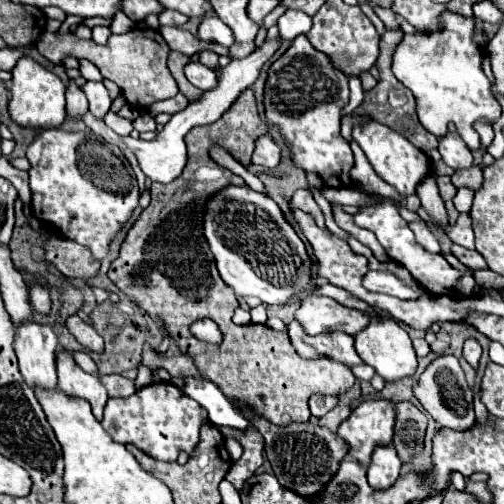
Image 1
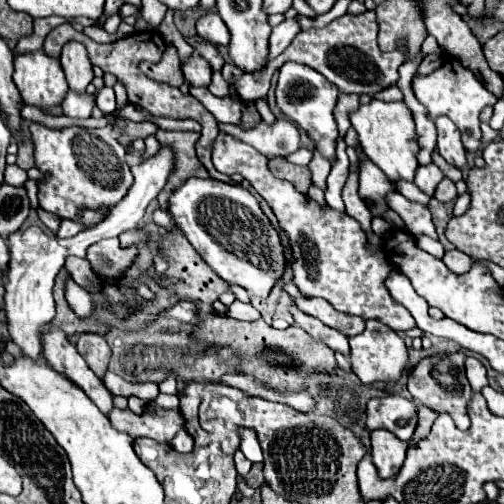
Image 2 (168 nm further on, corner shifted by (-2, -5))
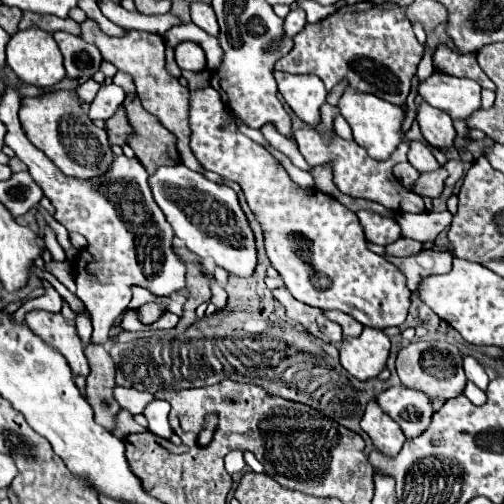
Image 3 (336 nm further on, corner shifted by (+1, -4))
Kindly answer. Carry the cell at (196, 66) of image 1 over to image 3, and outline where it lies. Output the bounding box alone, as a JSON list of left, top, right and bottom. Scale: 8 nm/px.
[175,41,207,73]

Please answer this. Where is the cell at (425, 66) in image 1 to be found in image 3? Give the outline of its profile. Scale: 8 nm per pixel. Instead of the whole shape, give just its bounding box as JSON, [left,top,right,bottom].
[419,71,481,119]

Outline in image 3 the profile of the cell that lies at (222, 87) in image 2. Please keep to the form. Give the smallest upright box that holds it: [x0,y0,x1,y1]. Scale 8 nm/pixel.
[189,87,411,329]

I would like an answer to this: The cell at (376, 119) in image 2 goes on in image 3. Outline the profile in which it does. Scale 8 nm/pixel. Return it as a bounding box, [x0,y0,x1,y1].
[337,87,405,159]

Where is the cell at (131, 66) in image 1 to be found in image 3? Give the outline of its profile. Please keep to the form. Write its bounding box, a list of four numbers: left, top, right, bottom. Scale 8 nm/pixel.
[81,19,203,171]

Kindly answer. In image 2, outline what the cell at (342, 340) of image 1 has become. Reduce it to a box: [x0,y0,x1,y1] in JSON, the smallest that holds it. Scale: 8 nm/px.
[292,308,350,356]

